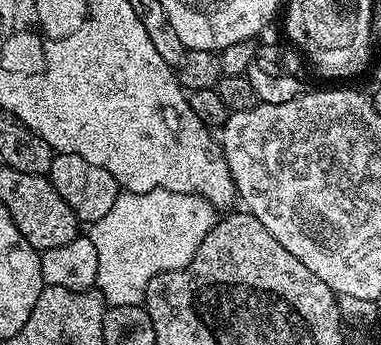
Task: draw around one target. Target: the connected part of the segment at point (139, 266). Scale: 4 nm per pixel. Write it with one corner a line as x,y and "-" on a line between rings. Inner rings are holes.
152,190
146,194
118,193
111,212
103,220
88,227
87,237
99,252
99,276
96,289
109,306
139,306
144,303
147,284
157,274
183,268
203,244
203,236
215,221
215,207
200,194
180,194
166,190

